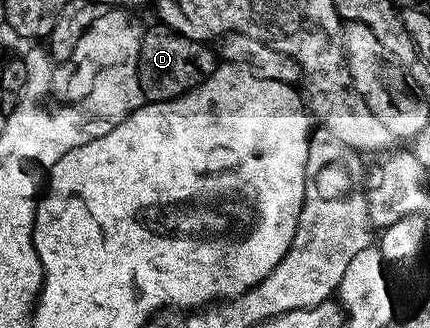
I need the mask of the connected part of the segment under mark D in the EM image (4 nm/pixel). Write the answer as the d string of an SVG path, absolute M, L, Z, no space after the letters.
M165 25L146 27L142 32L138 54L138 76L143 96L151 103L163 103L180 97L193 87L199 87L220 65L213 46L201 39L189 39Z

